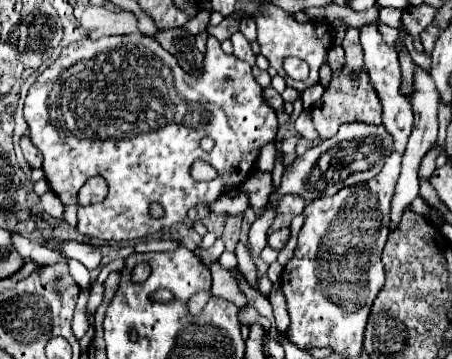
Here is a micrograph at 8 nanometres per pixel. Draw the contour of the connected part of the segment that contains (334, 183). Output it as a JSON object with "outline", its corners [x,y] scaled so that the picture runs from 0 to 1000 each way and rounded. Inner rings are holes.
{"outline":[[[768,343],[754,348],[754,359],[737,376],[737,387],[706,393],[697,409],[675,421],[675,432],[657,437],[626,482],[622,515],[608,521],[608,532],[595,543],[595,565],[586,577],[586,593],[564,610],[564,621],[551,632],[551,694],[555,705],[573,710],[591,688],[591,643],[600,621],[613,604],[613,565],[626,543],[653,538],[679,554],[688,565],[692,554],[706,554],[715,543],[741,543],[750,526],[803,510],[838,487],[847,471],[847,454],[856,432],[869,421],[869,382],[852,359],[852,348],[812,348],[812,343]]]}

